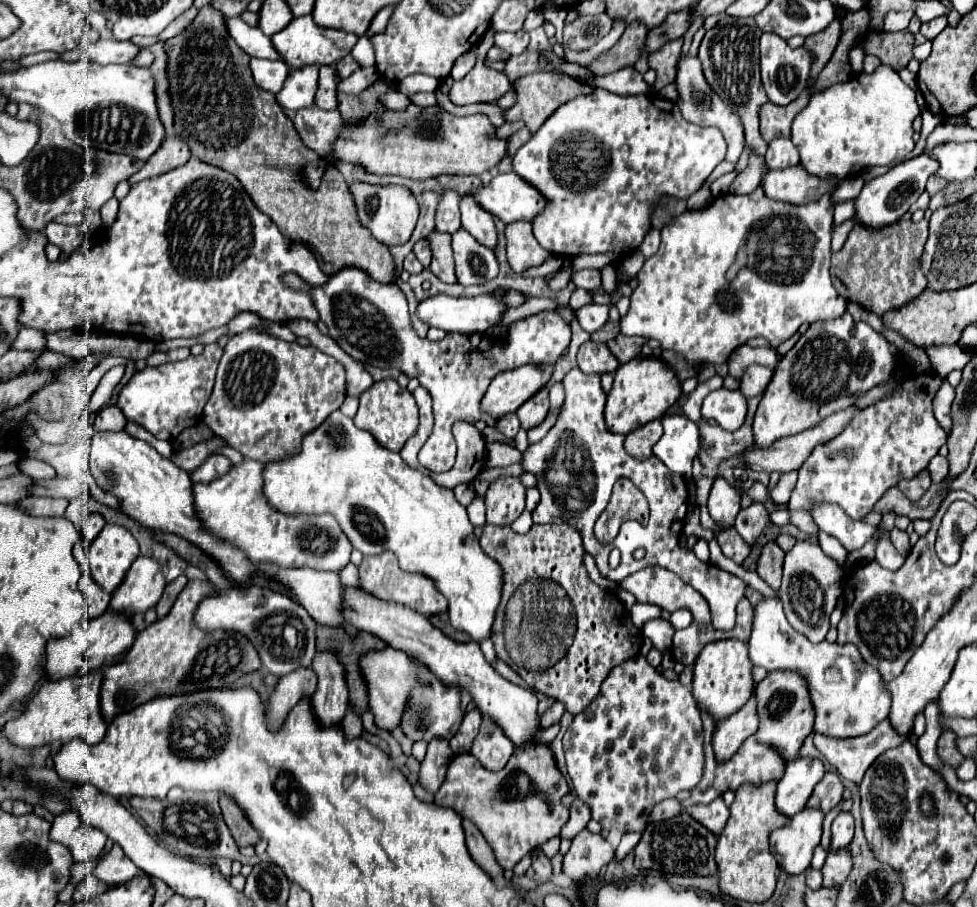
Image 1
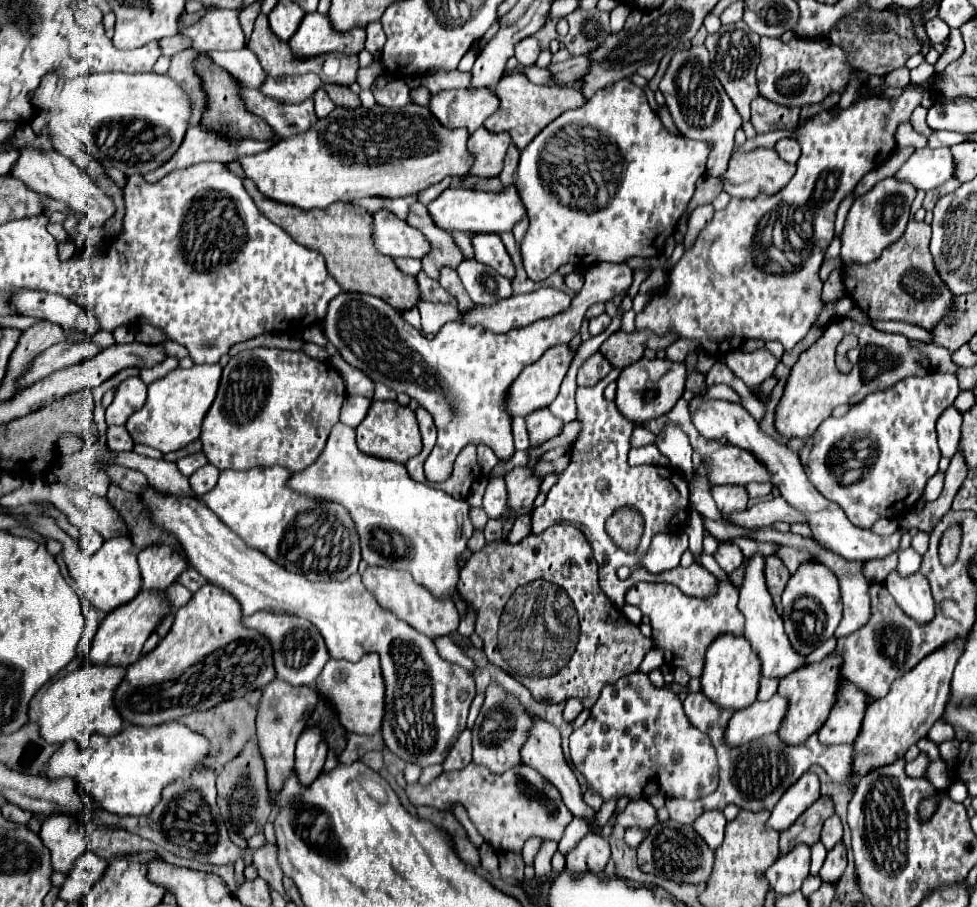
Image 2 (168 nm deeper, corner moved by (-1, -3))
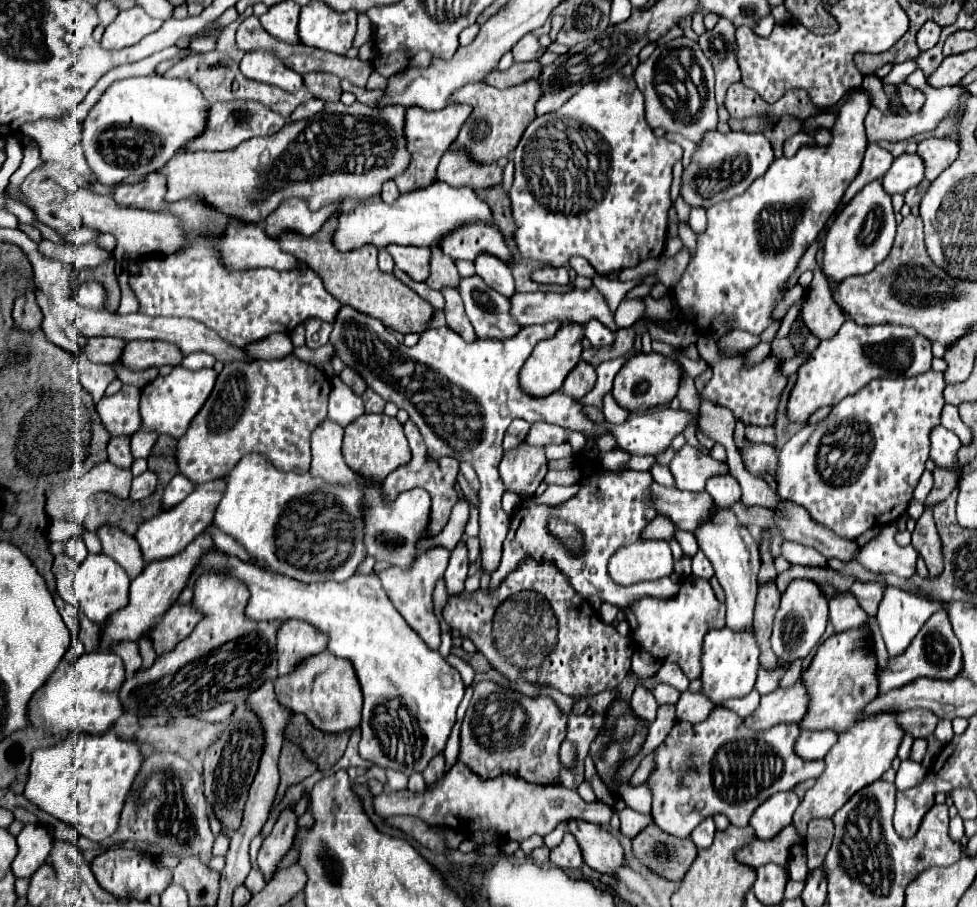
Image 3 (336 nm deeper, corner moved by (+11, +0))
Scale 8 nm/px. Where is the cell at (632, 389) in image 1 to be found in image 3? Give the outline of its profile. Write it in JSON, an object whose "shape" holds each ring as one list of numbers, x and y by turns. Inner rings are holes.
{"shape":[[640,352,632,356,630,362,626,362,622,370,616,374,612,396,618,402,618,406,628,412,646,412,660,404,668,404,676,396,678,384,680,384,680,368,676,362,658,352,650,354]]}

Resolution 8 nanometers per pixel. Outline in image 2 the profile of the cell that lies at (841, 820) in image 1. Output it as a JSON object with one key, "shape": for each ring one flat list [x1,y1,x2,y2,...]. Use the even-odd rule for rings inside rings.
{"shape":[[838,843,832,851,828,851,828,857,826,857,818,875,820,875,822,883,836,885,838,879,842,877,844,869,846,869,846,849,842,843]]}

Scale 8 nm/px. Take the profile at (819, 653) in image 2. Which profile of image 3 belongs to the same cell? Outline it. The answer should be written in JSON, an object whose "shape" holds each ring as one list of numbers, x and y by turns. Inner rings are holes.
{"shape":[[760,666,758,670,758,678,756,678,756,690,760,694,768,694,774,692,782,680,782,676,786,674,786,666,774,666,774,668,764,668]]}

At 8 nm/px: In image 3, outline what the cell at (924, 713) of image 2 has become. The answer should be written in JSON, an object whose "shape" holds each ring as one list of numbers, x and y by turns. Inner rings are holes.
{"shape":[[884,710,866,716,864,720,856,722,852,728,838,734,838,742,826,754,826,770,816,780,816,784,806,792,804,800,800,802,798,810,794,812,794,826,800,834,806,834,806,824,812,818,832,818,834,812,850,798,850,794,858,792,862,786,878,780,896,758,898,746,904,738,904,730,898,724,896,710]]}

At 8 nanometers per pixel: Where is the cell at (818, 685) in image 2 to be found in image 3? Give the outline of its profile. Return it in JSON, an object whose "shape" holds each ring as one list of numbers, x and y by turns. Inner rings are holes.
{"shape":[[848,630,832,634,820,646,810,666,802,670,800,682,808,694,808,710,800,720,802,730,846,730,858,722,864,708,878,696,876,688,876,660,870,654,870,644,862,630]]}

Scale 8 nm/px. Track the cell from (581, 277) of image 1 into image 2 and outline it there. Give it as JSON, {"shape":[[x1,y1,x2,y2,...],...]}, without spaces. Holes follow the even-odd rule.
{"shape":[[568,273,568,275,564,275,564,283,566,283,568,289,578,293,582,289,582,285,584,285,584,277,580,273]]}

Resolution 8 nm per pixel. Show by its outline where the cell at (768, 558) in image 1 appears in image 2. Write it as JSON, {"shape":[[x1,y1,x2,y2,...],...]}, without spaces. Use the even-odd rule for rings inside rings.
{"shape":[[766,557,766,585,768,585,768,591,774,599,774,605,780,615,782,615,780,595,782,595,782,589,786,587,788,579,790,579,790,573,788,573,786,565,778,557]]}

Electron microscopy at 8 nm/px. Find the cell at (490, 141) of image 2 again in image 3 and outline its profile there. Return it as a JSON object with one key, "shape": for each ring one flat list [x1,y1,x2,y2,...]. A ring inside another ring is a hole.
{"shape":[[464,148,448,150,442,156,438,166,438,178,450,186,470,186,470,188,488,188,502,182,502,170,492,164,480,164,470,158]]}

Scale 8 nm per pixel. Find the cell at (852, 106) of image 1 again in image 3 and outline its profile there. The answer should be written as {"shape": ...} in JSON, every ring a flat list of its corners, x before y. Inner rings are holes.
{"shape":[[854,94,840,108,832,126,832,142,828,146,802,146,792,158,782,156,774,160,768,172,762,178,754,180,744,194,708,208,708,226,704,232,696,234,696,252,692,254,686,272,672,288,678,308,686,314,692,314,692,326,698,332,708,332,716,316,724,318,726,328,738,328,750,334,762,334,770,324,778,322,774,318,774,310,788,292,788,278,796,272,800,258,804,256,806,248,816,240,828,216,836,210,850,182,858,176,868,146,868,138,864,132,864,118,868,114,868,108,868,96]]}

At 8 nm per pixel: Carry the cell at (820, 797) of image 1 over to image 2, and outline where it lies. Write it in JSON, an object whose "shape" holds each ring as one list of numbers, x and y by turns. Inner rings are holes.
{"shape":[[828,797,818,799,812,807,808,807,798,821,780,833,780,855,790,853,790,849,794,849,794,845,814,845,820,839,820,831,822,831,822,823,834,815,834,807,832,801]]}

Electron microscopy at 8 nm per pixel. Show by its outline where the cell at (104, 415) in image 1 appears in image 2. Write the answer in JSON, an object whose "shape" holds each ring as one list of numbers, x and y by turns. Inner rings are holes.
{"shape":[[108,427,106,437,108,437,108,447,112,451,132,451,134,447,134,441,130,433,126,433,126,427]]}

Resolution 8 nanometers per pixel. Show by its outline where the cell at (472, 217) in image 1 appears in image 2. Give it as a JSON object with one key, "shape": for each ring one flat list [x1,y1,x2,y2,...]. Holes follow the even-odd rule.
{"shape":[[478,233,472,237,474,243,474,251,476,251,476,259,484,265,490,265,492,269,496,269,498,273,502,273,502,277,506,279,514,279,514,265,512,259,508,255,508,251,504,249,504,243,500,241,498,235,492,233]]}

